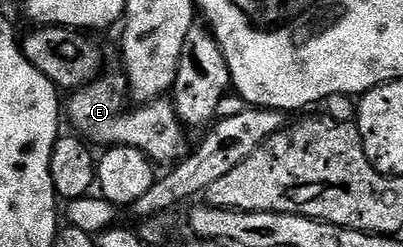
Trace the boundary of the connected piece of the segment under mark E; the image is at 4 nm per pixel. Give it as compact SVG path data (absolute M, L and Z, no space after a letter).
M121 73L99 76L80 90L75 90L70 98L70 122L77 133L91 143L99 142L102 148L127 146L144 152L155 164L177 164L186 157L187 127L178 119L173 101L159 100L135 105L135 110L126 110L128 83Z

